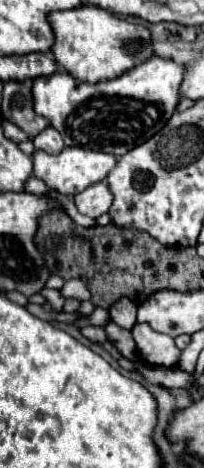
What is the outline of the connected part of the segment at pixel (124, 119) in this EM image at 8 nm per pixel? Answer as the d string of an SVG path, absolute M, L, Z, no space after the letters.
M151 57L125 75L103 83L85 83L67 71L57 71L49 77L33 79L33 109L37 115L49 119L51 127L61 133L65 145L121 157L161 131L165 121L175 113L181 77L183 65L161 57Z

